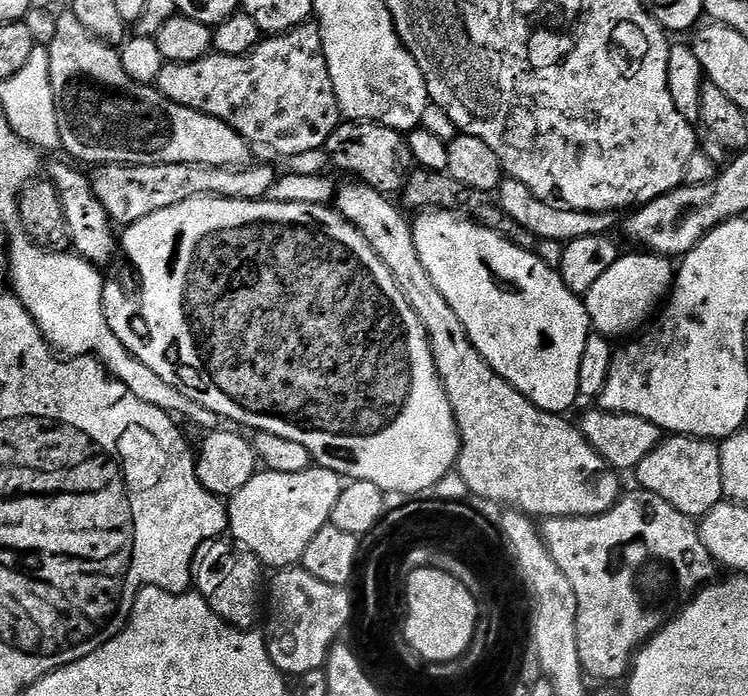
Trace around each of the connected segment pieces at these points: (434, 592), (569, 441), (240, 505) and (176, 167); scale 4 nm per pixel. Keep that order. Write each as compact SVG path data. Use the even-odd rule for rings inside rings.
M438 567L418 568L407 573L408 576L408 612L406 618L410 622L409 634L413 635L413 645L430 657L437 656L443 666L452 664L452 657L466 652L474 644L476 635L476 610L478 600L474 592L467 588L456 577L444 573Z
M363 182L348 183L352 184L335 193L334 207L359 230L366 242L370 242L374 254L382 258L398 290L402 290L406 302L414 310L414 314L418 314L426 330L434 366L438 370L460 431L460 457L456 459L455 471L465 480L471 495L485 496L496 504L508 504L504 506L517 512L525 512L533 518L597 516L614 507L622 495L621 477L616 469L611 468L586 442L573 421L571 424L563 415L535 408L519 390L507 384L485 362L482 354L478 354L478 350L470 342L466 326L462 326L462 318L454 314L450 302L442 298L438 286L434 286L430 274L426 274L426 266L422 266L422 258L418 258L418 250L414 246L409 217L404 217L405 213L399 207L396 209L385 193L374 190Z
M319 466L310 467L302 474L257 471L227 501L231 539L249 548L261 565L269 564L272 570L299 565L306 546L310 546L310 538L330 523L341 487L342 477L337 472Z
M253 163L247 168L207 168L206 166L198 166L197 164L159 164L158 166L138 166L137 164L101 164L95 169L96 173L91 173L90 181L92 183L92 193L98 198L98 202L102 202L102 206L106 206L106 214L112 219L113 225L127 226L138 222L142 218L146 218L150 214L158 214L158 210L166 210L170 206L178 206L178 202L186 202L190 198L198 198L199 196L217 196L218 198L226 198L227 200L262 200L267 197L270 186L274 186L277 180L278 172L271 168L268 164Z

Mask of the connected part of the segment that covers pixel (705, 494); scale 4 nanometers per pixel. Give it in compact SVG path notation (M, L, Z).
M669 435L661 439L660 445L634 469L634 477L641 489L674 506L689 518L702 518L714 506L724 500L722 490L722 458L720 444L711 440L700 440L697 436Z

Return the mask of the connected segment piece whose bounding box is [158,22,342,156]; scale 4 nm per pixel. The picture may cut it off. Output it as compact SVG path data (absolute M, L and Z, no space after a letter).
M315 22L261 39L247 56L209 54L192 64L165 63L158 91L176 104L226 122L249 145L261 144L284 156L319 153L342 122Z

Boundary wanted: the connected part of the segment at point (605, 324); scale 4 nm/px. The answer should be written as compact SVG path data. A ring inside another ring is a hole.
M637 253L621 255L584 297L592 327L599 335L617 338L636 329L648 318L650 320L675 283L676 268L667 257Z

